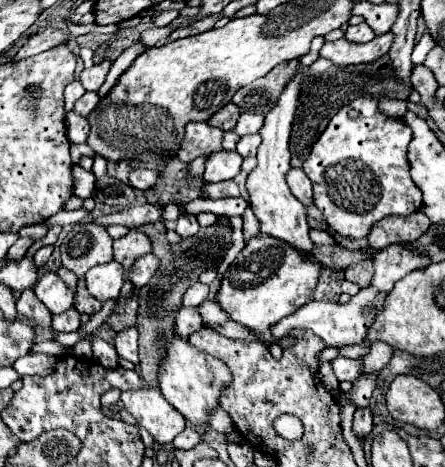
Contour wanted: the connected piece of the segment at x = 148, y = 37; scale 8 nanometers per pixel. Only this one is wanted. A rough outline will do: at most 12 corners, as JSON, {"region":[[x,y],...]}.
{"region":[[168,26],[146,30],[142,42],[146,46],[162,44],[172,28]]}

